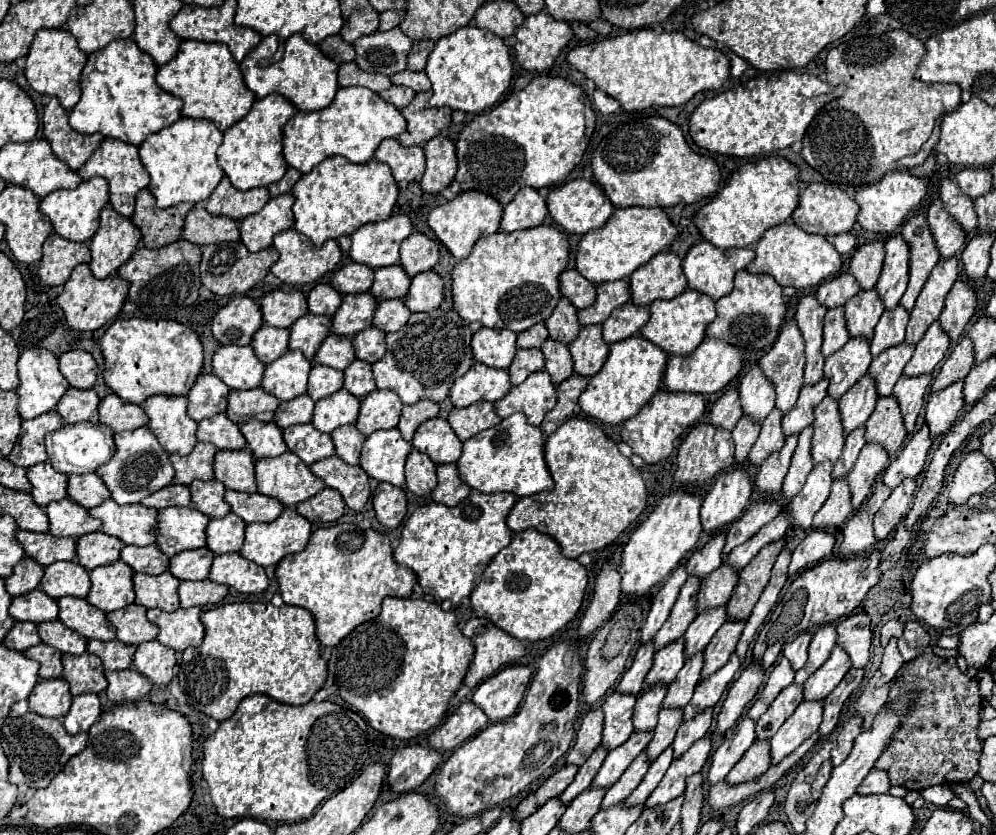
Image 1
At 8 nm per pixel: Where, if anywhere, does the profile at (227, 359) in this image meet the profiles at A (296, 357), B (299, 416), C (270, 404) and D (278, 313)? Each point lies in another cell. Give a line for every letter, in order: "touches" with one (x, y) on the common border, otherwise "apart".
A: touches (262, 375)
B: apart
C: touches (245, 389)
D: apart

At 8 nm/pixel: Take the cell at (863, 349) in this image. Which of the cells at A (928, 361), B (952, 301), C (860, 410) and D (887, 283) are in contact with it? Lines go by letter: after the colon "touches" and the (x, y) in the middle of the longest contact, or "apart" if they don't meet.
A: apart
B: apart
C: touches (852, 386)
D: apart

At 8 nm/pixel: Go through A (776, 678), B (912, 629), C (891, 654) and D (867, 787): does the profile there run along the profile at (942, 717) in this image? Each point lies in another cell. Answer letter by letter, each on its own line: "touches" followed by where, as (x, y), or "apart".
A: apart
B: touches (917, 656)
C: touches (897, 671)
D: touches (885, 772)

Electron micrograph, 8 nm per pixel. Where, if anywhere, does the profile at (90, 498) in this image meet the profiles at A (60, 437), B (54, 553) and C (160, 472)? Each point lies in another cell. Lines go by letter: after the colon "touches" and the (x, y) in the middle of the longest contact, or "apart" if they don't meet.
A: touches (82, 473)
B: apart
C: touches (103, 483)

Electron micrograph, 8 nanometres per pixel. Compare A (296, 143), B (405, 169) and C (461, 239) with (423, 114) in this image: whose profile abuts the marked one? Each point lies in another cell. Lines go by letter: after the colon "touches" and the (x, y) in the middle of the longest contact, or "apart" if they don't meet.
A: touches (406, 123)
B: touches (407, 146)
C: apart

